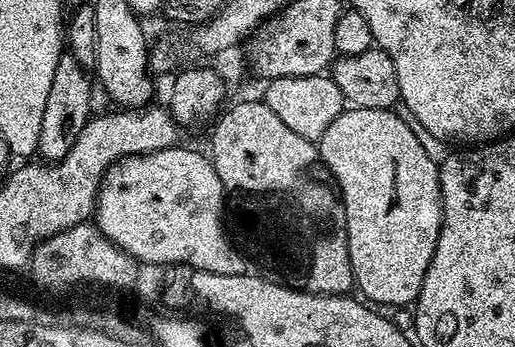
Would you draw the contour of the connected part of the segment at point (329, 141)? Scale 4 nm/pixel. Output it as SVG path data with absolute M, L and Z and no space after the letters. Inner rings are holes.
M348 106L317 140L318 158L321 163L323 159L324 165L331 170L341 200L341 211L343 207L354 286L357 291L359 287L358 294L364 300L380 308L403 307L406 303L408 306L419 298L421 285L425 281L425 269L429 269L429 261L433 259L433 249L437 249L437 237L443 224L439 163L419 140L420 132L402 114L399 116L395 113L386 107L365 109Z

